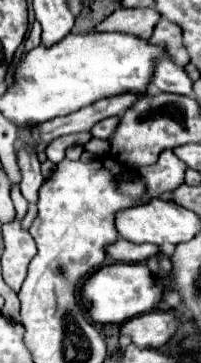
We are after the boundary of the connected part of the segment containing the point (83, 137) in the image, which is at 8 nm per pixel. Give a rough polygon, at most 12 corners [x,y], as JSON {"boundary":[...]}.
{"boundary":[[91,132],[67,134],[55,138],[47,146],[47,158],[61,162],[65,148],[73,144],[87,144]]}

